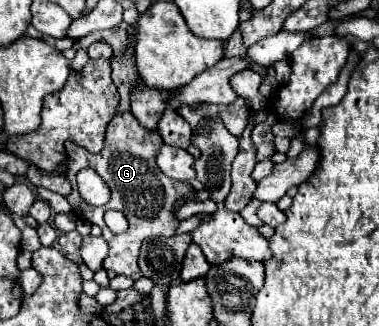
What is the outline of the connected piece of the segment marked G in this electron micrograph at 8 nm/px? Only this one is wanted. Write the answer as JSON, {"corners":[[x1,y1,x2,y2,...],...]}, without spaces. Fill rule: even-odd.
{"corners":[[119,112,117,116,111,118,111,122,107,126,107,136,105,136,105,148,99,154,91,154,91,158,87,158,87,150,77,146,75,142,71,142,71,140,65,142,65,152,71,160,69,162,69,182,73,184,73,192,67,196,67,200,73,208,73,212,81,220,87,220,91,224,101,226,103,238,109,244,109,254,103,262,103,268,113,270,117,274,123,274,131,280,141,278,137,258,139,258,139,248,141,248,143,240,149,236,173,236,175,228,177,228,177,220,175,220,171,208,179,198,183,198,185,194,189,194,193,190,191,186,185,186,185,184,181,186,179,182,167,178,157,168,155,154,161,144,163,144,163,140,159,138,159,132,141,126,131,112],[85,166,93,168,111,190,111,200,103,206,103,210,121,210,127,216,129,230,125,234,109,232,109,228,103,222,103,214,97,214,99,208,89,206,79,196,79,190,75,186,75,176]]}

